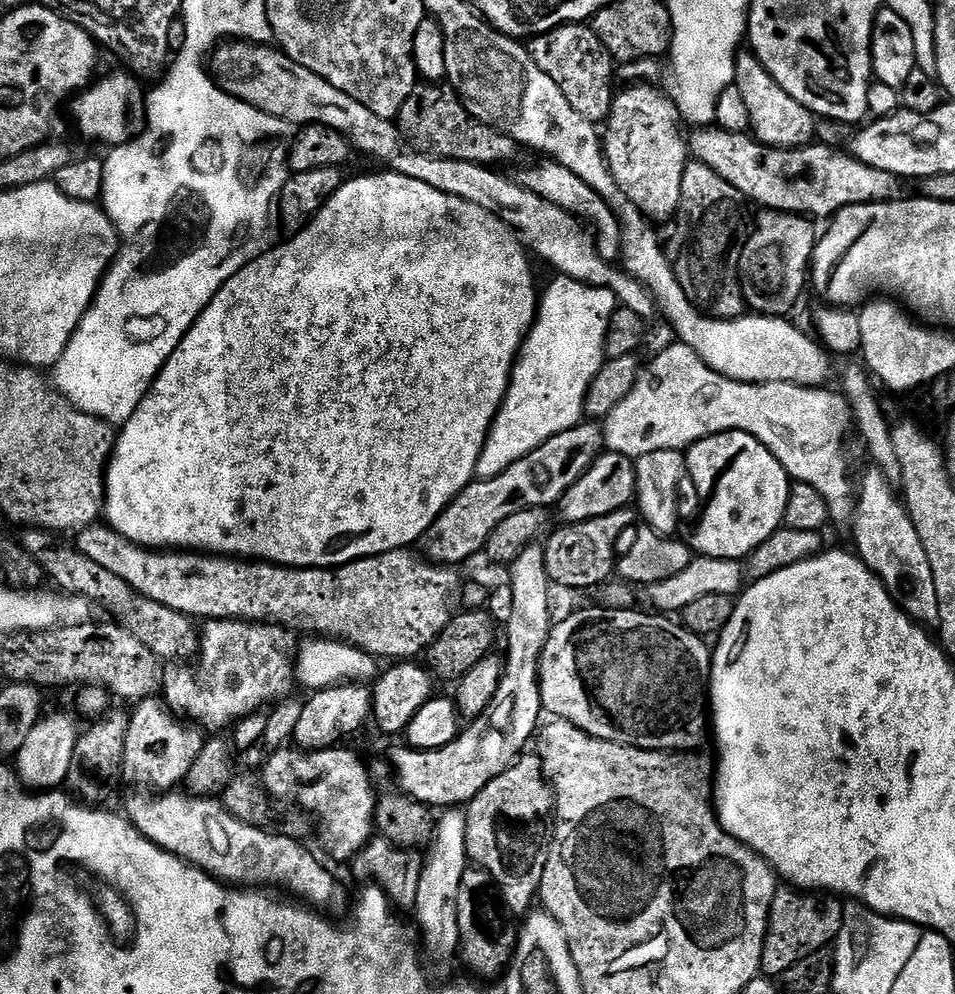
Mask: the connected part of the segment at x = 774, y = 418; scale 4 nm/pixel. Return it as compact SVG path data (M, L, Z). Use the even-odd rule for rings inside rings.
M672 342L672 345L665 352L658 353L649 364L647 361L641 367L640 376L634 382L634 390L630 390L630 394L626 394L626 398L622 398L622 402L618 402L618 406L614 406L614 410L610 410L610 414L604 417L602 421L602 431L604 434L603 447L607 451L618 452L622 456L635 458L642 454L650 454L654 450L686 450L690 445L697 444L702 438L710 438L719 432L745 432L754 438L758 438L758 442L762 442L772 451L774 458L778 458L778 462L782 462L782 466L795 483L814 486L814 490L818 490L818 494L822 494L822 498L826 498L828 514L833 521L844 520L844 522L848 522L851 521L854 515L854 480L852 484L851 478L848 477L848 460L844 457L844 434L848 430L848 424L850 428L854 419L845 396L836 390L831 392L830 389L831 387L828 386L803 388L797 384L787 384L786 382L747 384L746 382L731 380L714 370L710 370L710 366L706 366L706 362L702 362L702 358L698 358L698 354L694 350L690 350L686 345L679 342Z

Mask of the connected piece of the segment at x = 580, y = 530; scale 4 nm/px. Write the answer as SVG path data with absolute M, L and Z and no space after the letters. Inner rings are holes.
M621 510L614 514L606 514L602 518L590 518L586 522L560 526L560 529L552 537L549 535L546 540L544 561L546 562L546 574L548 575L549 581L555 587L557 584L560 588L593 588L593 590L609 583L616 571L616 562L618 559L618 547L616 548L616 543L619 542L620 535L628 527L631 529L637 523L637 520L638 516L635 511Z

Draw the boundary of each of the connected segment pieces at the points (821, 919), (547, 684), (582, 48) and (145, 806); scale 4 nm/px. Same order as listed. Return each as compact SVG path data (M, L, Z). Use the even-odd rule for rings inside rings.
M808 890L777 891L768 915L768 933L764 935L763 975L783 977L795 964L802 962L802 958L825 951L842 930L846 919L844 904L845 901L835 894L813 894Z
M635 607L630 608L584 608L573 616L568 616L564 621L553 623L552 632L544 647L544 653L540 656L540 702L543 711L549 717L557 720L565 720L578 730L590 734L594 738L602 738L606 742L625 744L631 748L641 748L651 752L691 752L699 749L704 735L710 732L710 685L712 682L712 654L713 649L706 645L705 637L696 636L683 623L676 622L672 625L667 615L651 614L647 616L644 612L636 612Z
M587 23L563 24L530 40L530 51L536 65L543 70L566 94L570 106L583 120L589 122L607 121L608 112L612 109L614 87L612 88L612 55L602 46Z
M168 790L163 794L140 794L144 796L132 796L128 800L128 812L126 811L127 819L139 830L142 835L147 838L151 844L157 844L159 848L163 848L165 852L179 856L181 860L193 864L194 867L200 868L203 872L208 873L210 876L216 877L217 880L229 885L229 886L268 886L264 884L273 884L276 888L285 888L288 892L293 892L297 896L297 901L303 902L308 906L315 906L317 909L324 908L332 899L336 896L336 880L327 872L326 869L320 865L320 860L312 852L307 852L304 849L305 845L299 840L291 840L285 836L279 836L278 834L270 834L269 832L263 832L258 830L254 826L250 826L246 822L242 822L238 818L234 818L234 814L230 814L224 808L223 803L219 799L209 798L207 796L193 796L191 794L185 794L180 790Z

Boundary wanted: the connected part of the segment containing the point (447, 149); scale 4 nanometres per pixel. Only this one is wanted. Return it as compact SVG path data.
M420 82L406 98L398 117L400 135L416 151L427 156L449 156L452 160L465 160L485 166L504 166L518 151L515 140L497 128L478 122L466 110L460 96L447 82Z

